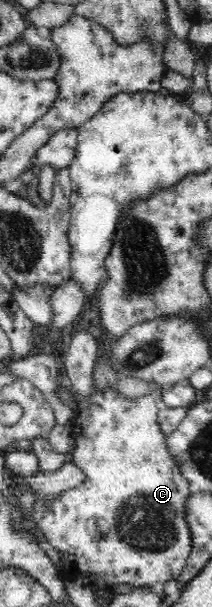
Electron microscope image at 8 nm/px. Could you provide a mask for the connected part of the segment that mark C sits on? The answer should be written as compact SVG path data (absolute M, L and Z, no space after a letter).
M110 386L102 392L94 394L91 398L90 407L82 407L75 410L75 421L72 427L75 447L73 448L73 463L84 472L83 481L74 488L62 491L54 500L45 502L38 496L35 496L33 507L33 522L37 530L42 532L47 540L60 554L63 564L63 570L60 573L63 580L80 582L84 586L92 587L92 590L110 591L115 584L132 584L135 587L154 587L160 588L168 580L174 580L183 572L188 562L192 550L192 537L188 523L185 519L185 500L191 492L186 477L182 475L178 463L170 455L167 445L167 437L162 433L157 414L159 408L157 405L156 394L151 393L138 397L136 400L128 400L118 395L116 389Z

